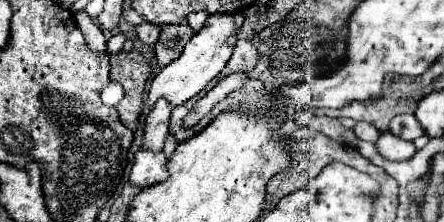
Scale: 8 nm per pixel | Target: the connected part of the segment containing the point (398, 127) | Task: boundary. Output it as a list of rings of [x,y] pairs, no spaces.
[[[412,113],[396,115],[390,121],[390,133],[398,135],[400,139],[406,139],[406,141],[414,141],[420,135],[426,135],[426,131],[422,131],[422,127],[418,127],[418,121],[414,119]]]

